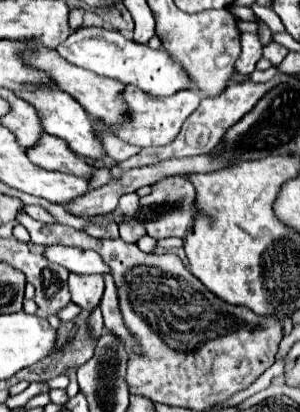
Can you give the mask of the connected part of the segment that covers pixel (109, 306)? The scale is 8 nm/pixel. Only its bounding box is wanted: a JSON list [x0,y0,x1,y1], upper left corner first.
[99,275,139,351]

